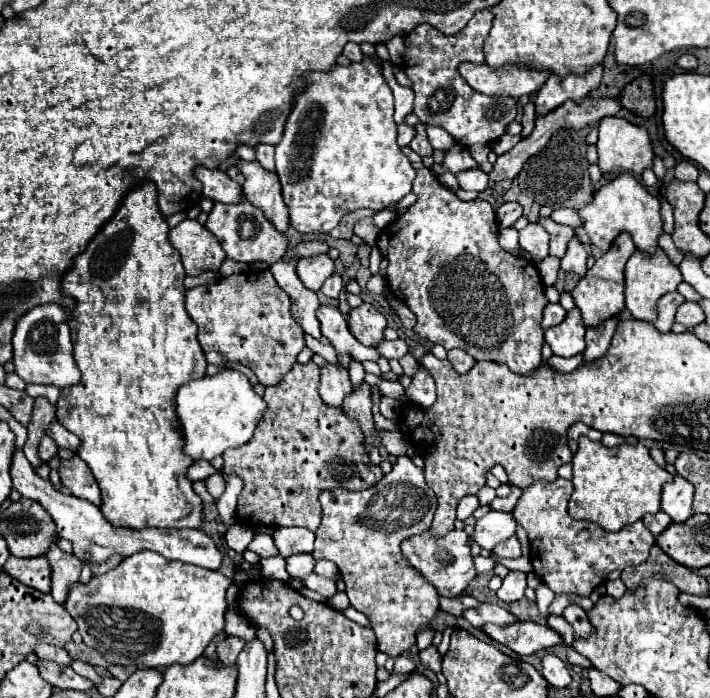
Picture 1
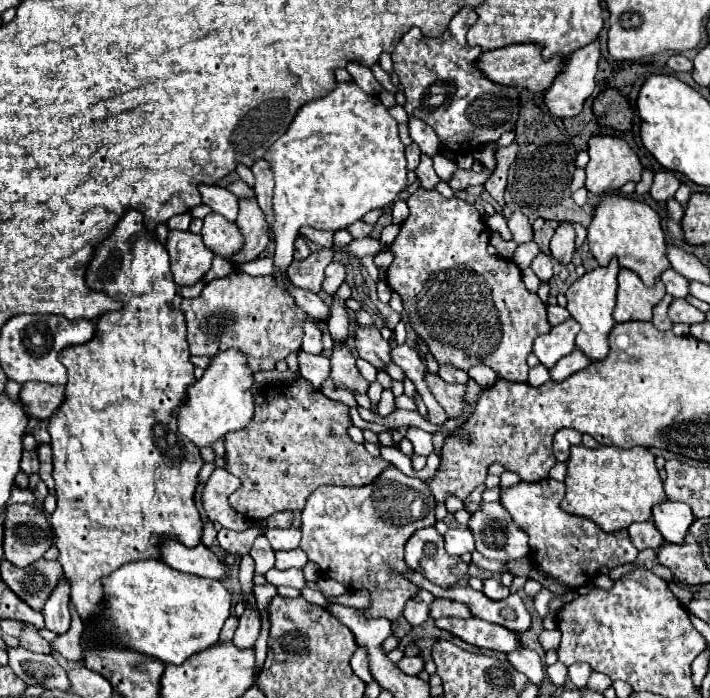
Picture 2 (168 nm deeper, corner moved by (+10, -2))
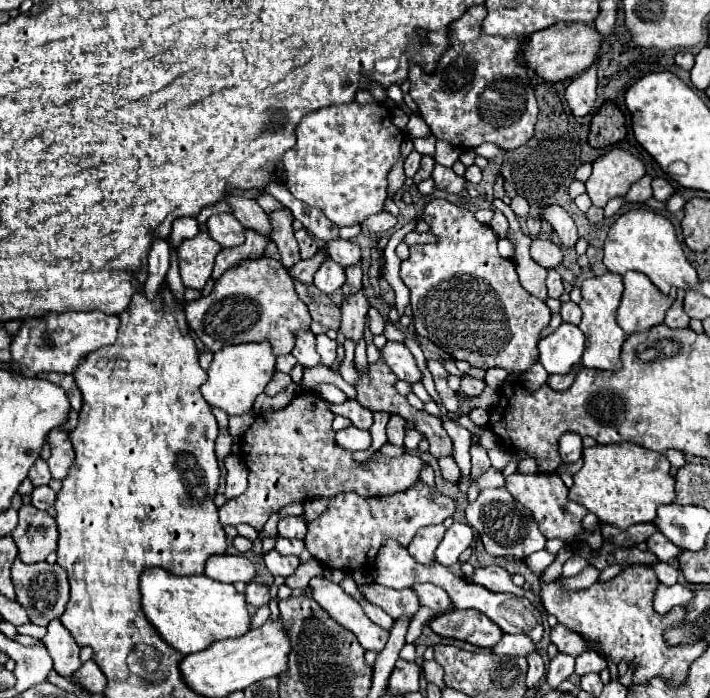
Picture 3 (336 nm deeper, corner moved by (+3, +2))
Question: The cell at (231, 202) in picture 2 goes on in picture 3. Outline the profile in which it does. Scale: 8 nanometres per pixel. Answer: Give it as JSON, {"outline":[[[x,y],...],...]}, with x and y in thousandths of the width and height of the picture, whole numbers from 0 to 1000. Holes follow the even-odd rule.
{"outline":[[[323,278],[317,281],[317,289],[325,295],[328,309],[342,321],[342,327],[354,327],[359,332],[370,332],[373,338],[379,338],[382,324],[379,324],[376,307],[368,301],[368,295],[359,287]]]}

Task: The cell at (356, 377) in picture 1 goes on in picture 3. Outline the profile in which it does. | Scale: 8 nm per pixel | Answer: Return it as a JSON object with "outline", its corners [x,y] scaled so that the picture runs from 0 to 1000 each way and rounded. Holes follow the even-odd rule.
{"outline":[[[500,378],[500,381],[494,381],[494,384],[486,384],[486,407],[483,407],[483,413],[480,413],[483,427],[497,424],[500,418],[508,415],[508,398],[511,398],[511,393],[508,393],[508,378]]]}

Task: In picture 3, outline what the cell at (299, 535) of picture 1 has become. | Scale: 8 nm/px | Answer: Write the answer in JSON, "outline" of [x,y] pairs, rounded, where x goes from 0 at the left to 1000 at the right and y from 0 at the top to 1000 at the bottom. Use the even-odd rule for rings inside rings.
{"outline":[[[404,739],[393,745],[393,768],[399,771],[421,771],[427,774],[432,765],[432,751],[418,739]]]}

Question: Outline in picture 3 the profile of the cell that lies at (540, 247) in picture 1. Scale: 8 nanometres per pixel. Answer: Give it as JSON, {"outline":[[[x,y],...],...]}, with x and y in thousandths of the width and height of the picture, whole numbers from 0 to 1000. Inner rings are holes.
{"outline":[[[725,281],[725,284],[720,287],[720,301],[725,304],[725,309],[739,312],[739,309],[745,307],[745,292],[742,292],[742,287],[739,287],[737,281]]]}

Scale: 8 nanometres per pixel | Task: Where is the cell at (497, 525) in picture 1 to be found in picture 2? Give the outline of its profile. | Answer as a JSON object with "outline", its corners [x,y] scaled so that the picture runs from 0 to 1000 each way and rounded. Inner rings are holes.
{"outline":[[[631,759],[625,765],[625,785],[634,797],[651,797],[656,791],[668,791],[668,771],[659,759]]]}

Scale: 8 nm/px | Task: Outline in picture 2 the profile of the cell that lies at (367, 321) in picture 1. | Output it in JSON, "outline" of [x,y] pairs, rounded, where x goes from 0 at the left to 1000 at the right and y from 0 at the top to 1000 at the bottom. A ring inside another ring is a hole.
{"outline":[[[530,467],[524,470],[501,470],[501,501],[507,513],[518,516],[530,530],[544,530],[546,521],[552,521],[549,513],[549,493],[538,484],[535,473]]]}

